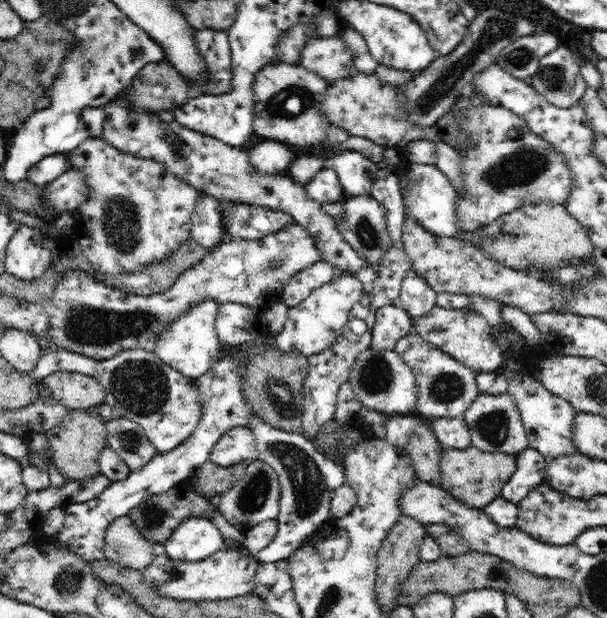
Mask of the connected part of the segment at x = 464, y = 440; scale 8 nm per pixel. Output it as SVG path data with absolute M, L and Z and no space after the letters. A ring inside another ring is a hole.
M437 418L428 420L438 442L448 449L465 450L472 441L463 418Z

